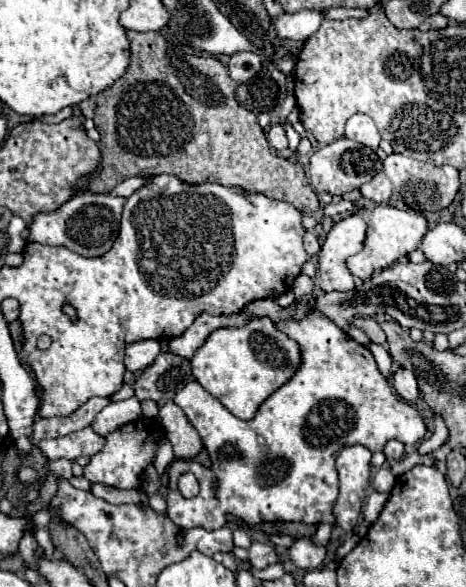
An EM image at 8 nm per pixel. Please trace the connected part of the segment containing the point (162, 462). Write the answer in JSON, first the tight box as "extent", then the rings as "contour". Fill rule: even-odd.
{"extent":[154,438,174,474],"contour":[[[164,438],[158,446],[158,452],[156,452],[156,460],[154,460],[154,468],[158,474],[164,474],[164,470],[168,468],[168,464],[174,460],[174,450],[172,450],[172,444]]]}

